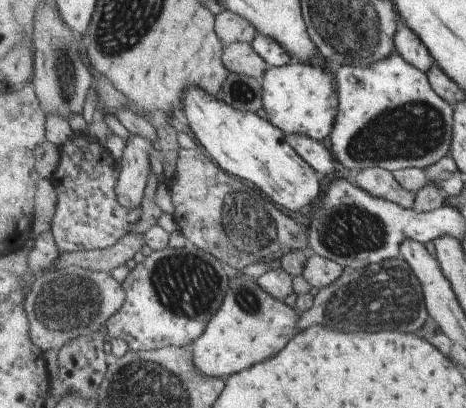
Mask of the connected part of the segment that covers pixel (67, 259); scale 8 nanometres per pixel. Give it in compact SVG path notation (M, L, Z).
M129 233L107 249L61 253L49 269L75 266L91 271L110 272L133 259L145 244L145 234Z

